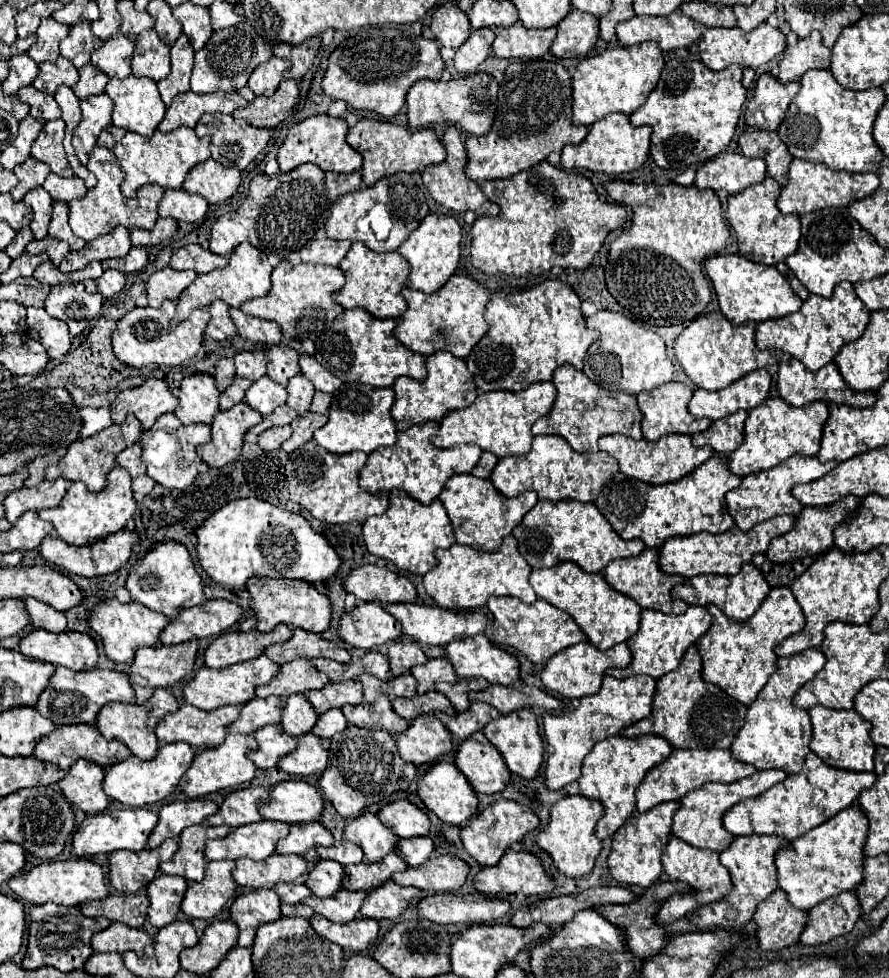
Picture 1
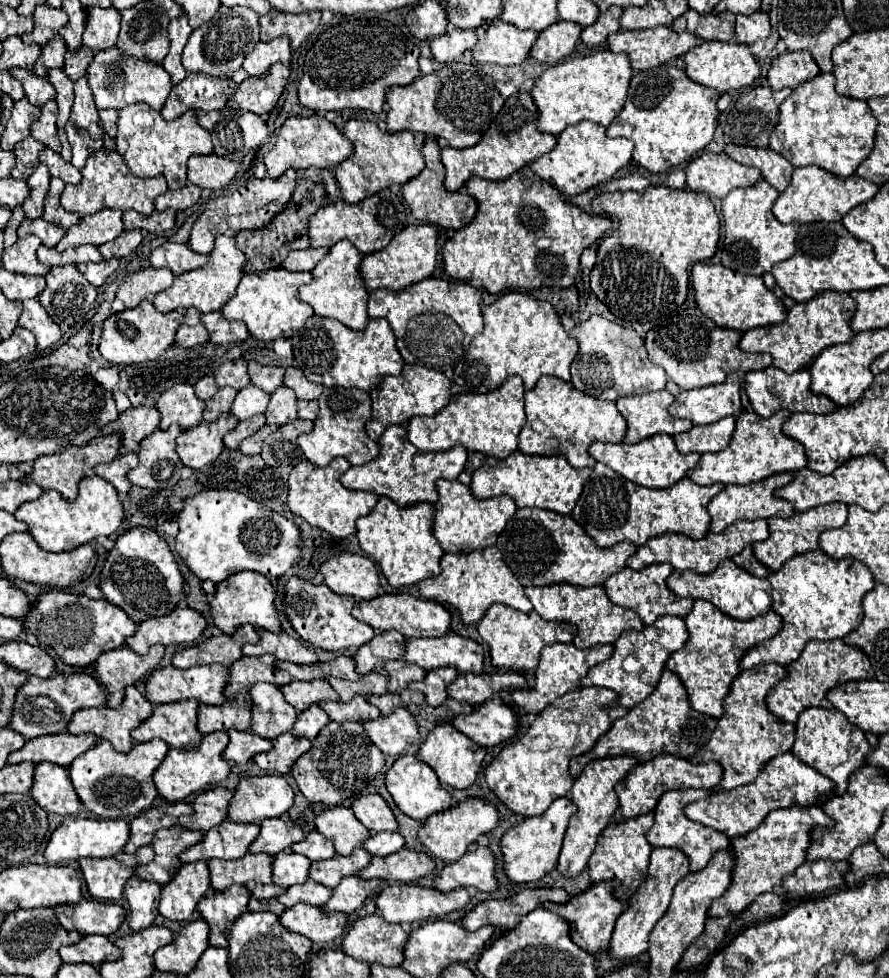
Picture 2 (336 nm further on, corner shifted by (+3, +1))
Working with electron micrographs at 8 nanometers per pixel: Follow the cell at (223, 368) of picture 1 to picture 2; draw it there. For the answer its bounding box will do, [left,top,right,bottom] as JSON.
[194,376,218,402]

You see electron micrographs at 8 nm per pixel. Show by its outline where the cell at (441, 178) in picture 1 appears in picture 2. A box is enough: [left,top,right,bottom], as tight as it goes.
[402,138,478,230]

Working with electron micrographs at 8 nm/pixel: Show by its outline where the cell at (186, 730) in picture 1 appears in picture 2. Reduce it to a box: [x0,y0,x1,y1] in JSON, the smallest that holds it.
[132,700,202,748]

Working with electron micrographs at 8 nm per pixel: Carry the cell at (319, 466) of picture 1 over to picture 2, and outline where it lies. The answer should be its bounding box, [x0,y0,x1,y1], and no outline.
[288,458,378,538]

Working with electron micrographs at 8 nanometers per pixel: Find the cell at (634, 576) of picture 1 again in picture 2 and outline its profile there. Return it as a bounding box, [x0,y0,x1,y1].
[604,564,692,626]

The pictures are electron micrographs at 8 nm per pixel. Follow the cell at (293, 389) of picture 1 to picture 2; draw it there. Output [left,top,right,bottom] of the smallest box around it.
[266,386,296,426]

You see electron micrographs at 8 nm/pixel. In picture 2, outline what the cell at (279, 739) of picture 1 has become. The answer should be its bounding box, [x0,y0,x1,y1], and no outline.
[222,730,272,764]

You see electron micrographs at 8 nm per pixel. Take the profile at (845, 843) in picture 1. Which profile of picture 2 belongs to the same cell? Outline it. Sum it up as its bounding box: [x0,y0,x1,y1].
[708,804,832,918]

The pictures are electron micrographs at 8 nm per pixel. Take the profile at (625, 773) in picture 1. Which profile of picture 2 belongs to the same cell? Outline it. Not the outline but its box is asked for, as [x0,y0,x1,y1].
[556,756,638,878]

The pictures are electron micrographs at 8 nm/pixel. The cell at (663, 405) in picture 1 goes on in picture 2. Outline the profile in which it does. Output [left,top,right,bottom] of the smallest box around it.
[616,390,694,444]

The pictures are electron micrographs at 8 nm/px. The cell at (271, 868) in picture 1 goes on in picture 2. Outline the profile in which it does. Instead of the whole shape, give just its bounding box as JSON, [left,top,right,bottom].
[210,854,272,890]

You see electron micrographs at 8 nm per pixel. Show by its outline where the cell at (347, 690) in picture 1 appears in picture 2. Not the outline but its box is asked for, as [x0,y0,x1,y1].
[280,680,338,714]

